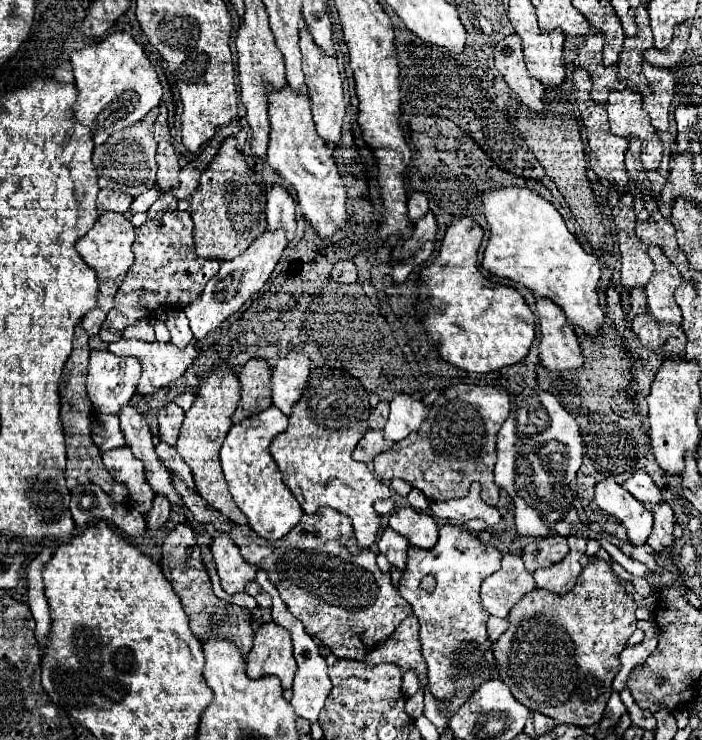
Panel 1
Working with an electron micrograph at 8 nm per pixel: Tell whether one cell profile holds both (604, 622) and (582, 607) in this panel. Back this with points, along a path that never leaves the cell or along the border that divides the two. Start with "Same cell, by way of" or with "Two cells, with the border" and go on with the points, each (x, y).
Same cell, by way of (597, 617)

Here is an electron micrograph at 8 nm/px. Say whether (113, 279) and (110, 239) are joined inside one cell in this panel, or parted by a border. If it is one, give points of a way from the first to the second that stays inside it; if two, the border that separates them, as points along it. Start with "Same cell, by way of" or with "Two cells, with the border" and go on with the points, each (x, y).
Same cell, by way of (111, 263), (116, 240)

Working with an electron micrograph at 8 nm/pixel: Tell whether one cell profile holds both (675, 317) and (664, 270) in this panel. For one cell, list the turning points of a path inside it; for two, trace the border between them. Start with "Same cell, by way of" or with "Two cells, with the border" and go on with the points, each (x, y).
Same cell, by way of (656, 312)

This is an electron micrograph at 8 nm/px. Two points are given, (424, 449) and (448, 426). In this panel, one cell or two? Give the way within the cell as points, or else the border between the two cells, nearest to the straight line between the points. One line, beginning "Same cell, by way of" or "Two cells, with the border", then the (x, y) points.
Same cell, by way of (425, 445)

